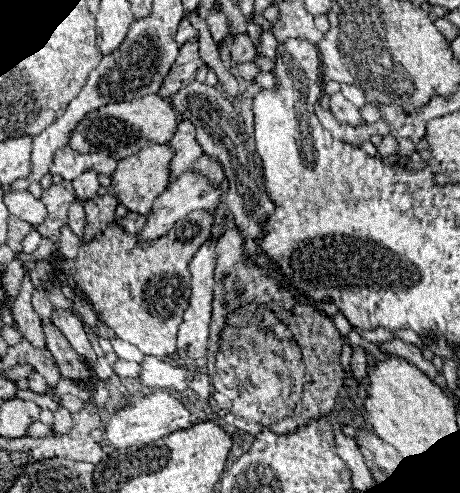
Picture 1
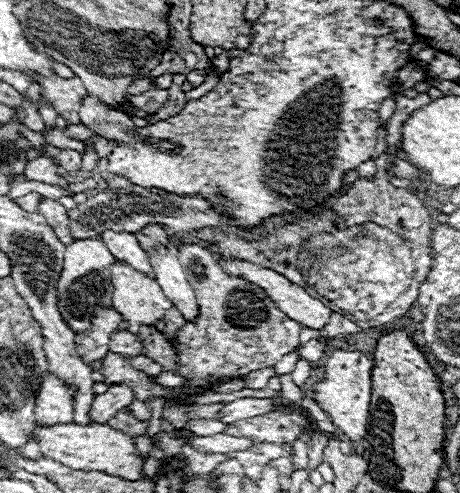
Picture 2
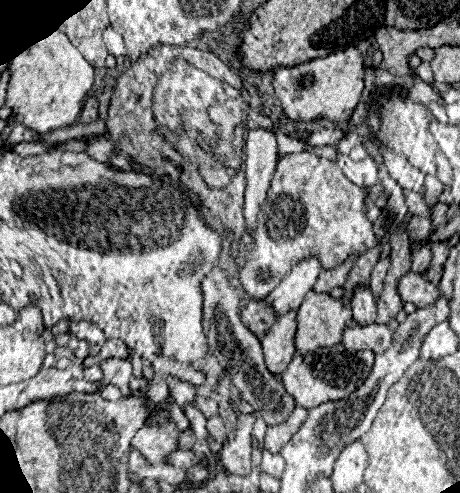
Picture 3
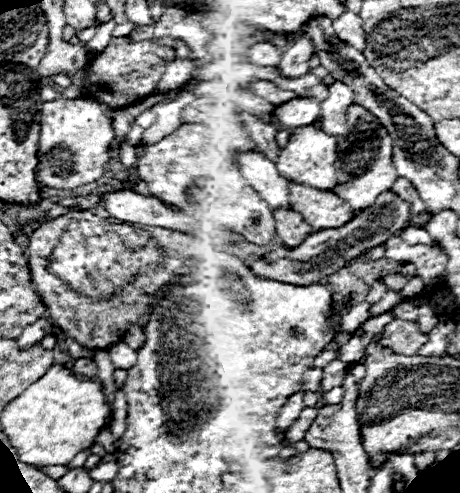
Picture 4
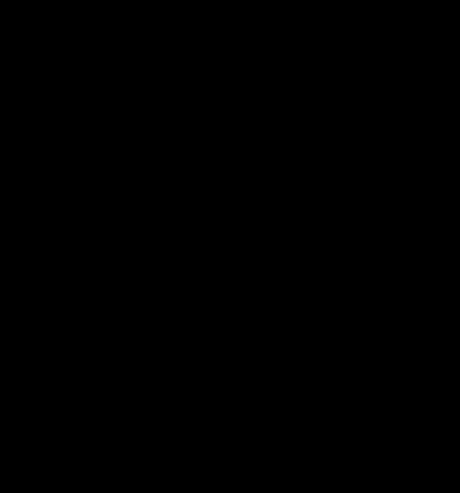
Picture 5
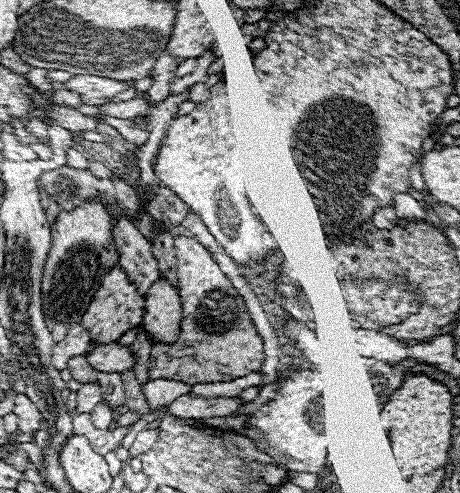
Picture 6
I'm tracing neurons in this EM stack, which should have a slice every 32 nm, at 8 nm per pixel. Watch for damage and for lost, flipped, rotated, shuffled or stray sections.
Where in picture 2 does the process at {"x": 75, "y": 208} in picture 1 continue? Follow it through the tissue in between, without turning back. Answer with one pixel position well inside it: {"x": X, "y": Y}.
{"x": 142, "y": 362}

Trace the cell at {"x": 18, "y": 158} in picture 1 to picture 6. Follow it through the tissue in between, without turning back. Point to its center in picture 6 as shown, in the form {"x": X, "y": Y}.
{"x": 29, "y": 418}

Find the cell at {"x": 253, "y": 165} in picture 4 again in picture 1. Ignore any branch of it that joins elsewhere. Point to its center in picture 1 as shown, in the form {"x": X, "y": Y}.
{"x": 187, "y": 192}

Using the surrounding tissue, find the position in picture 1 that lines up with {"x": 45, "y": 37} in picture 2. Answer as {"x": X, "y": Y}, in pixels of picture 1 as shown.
{"x": 343, "y": 1}

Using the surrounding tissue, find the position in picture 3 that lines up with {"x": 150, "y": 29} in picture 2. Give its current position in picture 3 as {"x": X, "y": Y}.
{"x": 35, "y": 414}

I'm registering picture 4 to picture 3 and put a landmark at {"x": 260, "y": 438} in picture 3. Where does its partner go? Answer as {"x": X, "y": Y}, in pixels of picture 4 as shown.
{"x": 416, "y": 234}

